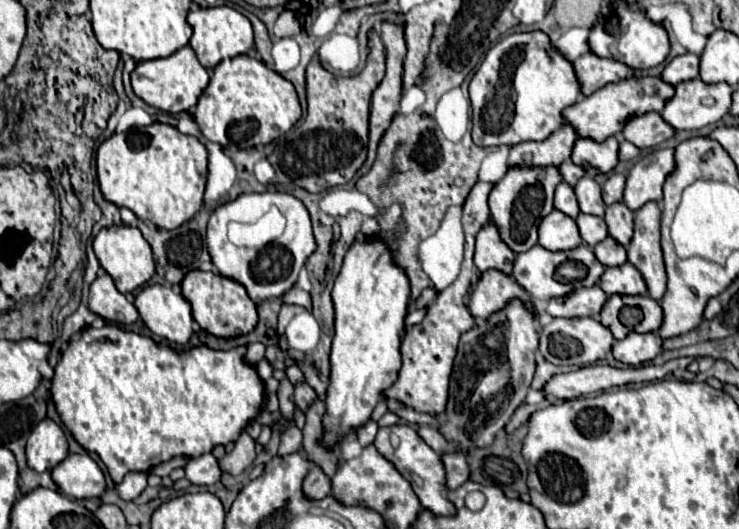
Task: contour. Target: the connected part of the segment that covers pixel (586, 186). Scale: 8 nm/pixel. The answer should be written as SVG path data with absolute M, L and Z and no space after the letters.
M585 175L585 177L579 179L579 183L577 183L573 189L575 189L577 201L579 201L579 209L581 209L583 213L603 217L605 203L603 203L603 199L601 199L601 187L597 185L595 179L591 179L591 177Z

